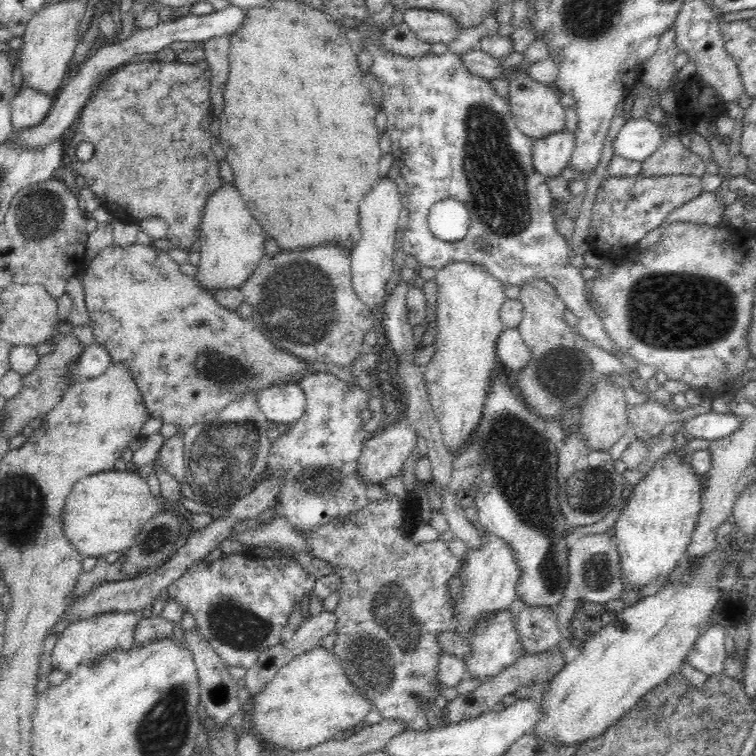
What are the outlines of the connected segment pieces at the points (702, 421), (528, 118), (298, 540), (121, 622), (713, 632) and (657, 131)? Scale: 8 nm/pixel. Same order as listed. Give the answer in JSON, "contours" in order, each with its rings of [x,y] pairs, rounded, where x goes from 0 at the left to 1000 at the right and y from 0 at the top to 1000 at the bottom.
{"contours":[[[[937,544],[935,548],[923,548],[905,558],[902,571],[913,573],[918,579],[946,583],[951,579],[968,575],[981,563],[984,554],[979,550],[966,548],[947,548]]],[[[685,97],[673,114],[671,136],[688,175],[702,184],[718,184],[747,171],[747,143],[741,136],[741,123],[733,115],[708,108],[701,99],[693,97]]],[[[374,683],[362,684],[348,694],[331,692],[328,698],[317,705],[307,701],[304,714],[325,720],[325,722],[361,722],[361,725],[382,725],[390,730],[407,730],[405,710],[392,702]]],[[[139,810],[123,816],[98,821],[79,837],[77,848],[67,862],[67,878],[71,885],[91,890],[106,877],[126,877],[143,861],[172,860],[179,849],[177,840],[183,817],[175,810]]],[[[939,825],[933,833],[927,835],[923,844],[914,853],[906,874],[931,889],[934,894],[947,894],[958,890],[958,877],[960,876],[960,831],[952,827]]],[[[854,153],[833,157],[817,175],[810,193],[823,209],[849,214],[877,189],[873,165]]]]}

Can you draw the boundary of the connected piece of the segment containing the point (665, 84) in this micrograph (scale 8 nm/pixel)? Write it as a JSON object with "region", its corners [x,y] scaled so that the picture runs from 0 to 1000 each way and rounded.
{"region":[[[886,36],[872,48],[870,65],[864,74],[848,83],[847,106],[861,115],[872,119],[873,140],[878,147],[889,147],[894,142],[897,120],[886,120],[885,112],[894,98],[892,79],[899,66],[894,61],[892,50],[893,36]]]}

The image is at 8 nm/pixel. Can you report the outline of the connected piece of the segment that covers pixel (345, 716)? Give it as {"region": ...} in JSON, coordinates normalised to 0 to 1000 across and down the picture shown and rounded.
{"region":[[[421,854],[373,881],[352,910],[331,921],[321,939],[323,954],[331,951],[333,968],[343,979],[394,995],[439,978],[450,966],[480,958],[495,935],[492,927],[463,903],[442,861]]]}

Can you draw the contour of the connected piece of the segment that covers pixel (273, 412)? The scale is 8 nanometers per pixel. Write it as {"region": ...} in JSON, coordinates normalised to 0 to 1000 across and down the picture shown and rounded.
{"region":[[[394,505],[365,508],[341,517],[340,533],[354,557],[381,562],[402,550],[403,521]]]}

